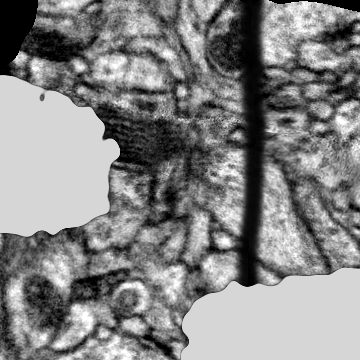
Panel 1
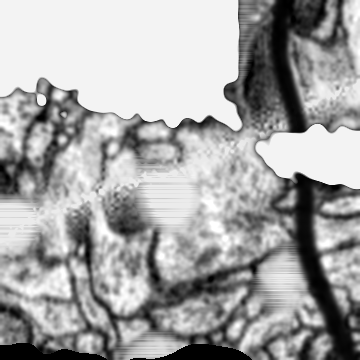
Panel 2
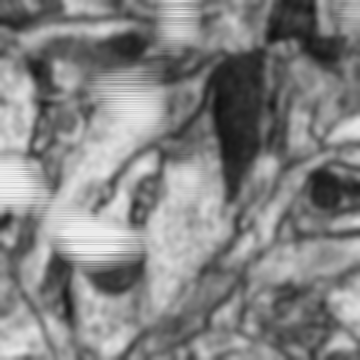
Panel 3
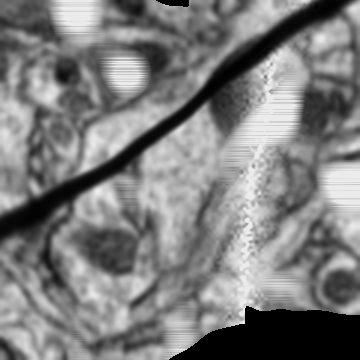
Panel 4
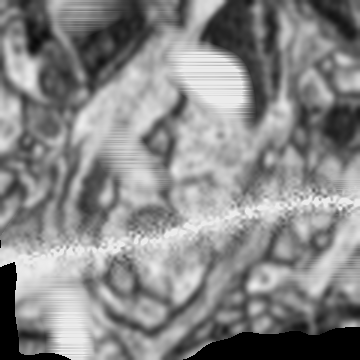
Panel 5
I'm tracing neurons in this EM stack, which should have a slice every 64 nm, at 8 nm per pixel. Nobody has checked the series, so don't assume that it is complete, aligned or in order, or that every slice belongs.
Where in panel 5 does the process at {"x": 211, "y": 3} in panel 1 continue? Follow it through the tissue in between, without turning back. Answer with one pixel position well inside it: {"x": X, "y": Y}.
{"x": 343, "y": 82}

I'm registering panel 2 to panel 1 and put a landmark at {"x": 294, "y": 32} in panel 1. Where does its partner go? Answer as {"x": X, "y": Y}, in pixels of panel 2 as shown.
{"x": 358, "y": 282}

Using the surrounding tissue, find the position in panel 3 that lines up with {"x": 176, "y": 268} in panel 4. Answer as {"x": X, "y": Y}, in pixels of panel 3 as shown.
{"x": 168, "y": 315}

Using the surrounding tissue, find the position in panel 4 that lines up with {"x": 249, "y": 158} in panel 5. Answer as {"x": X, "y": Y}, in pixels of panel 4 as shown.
{"x": 219, "y": 157}

